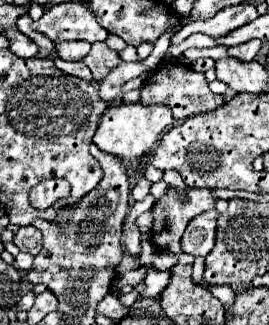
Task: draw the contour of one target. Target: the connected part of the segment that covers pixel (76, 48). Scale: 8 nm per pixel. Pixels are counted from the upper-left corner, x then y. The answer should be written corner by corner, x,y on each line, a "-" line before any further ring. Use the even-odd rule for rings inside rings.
64,41
60,45
56,45
58,55
62,59
70,59
70,61
82,61
88,53
90,53
90,43
88,41

